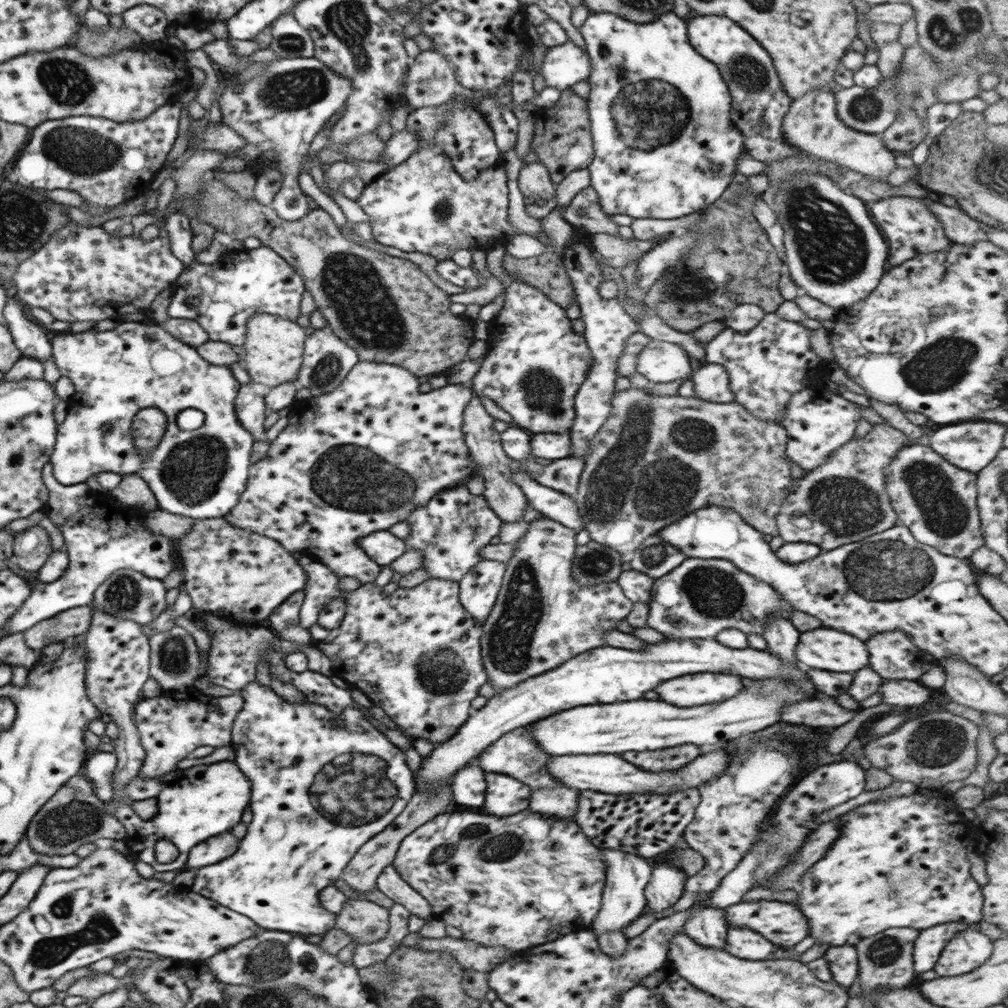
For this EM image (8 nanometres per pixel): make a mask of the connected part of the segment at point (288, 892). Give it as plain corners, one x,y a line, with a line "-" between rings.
258,681
250,682
250,684
241,688
238,694
244,699
244,704
242,710
236,715
233,724
231,745
235,752
233,761
252,783
249,805
253,819
247,825
246,838
242,838
240,848
234,856
230,856
228,860
222,860
220,864
210,864
210,866
198,870
198,876
196,876
196,882
194,882
194,893
201,894
209,900
214,900
218,905
238,912
240,915
248,916
263,930
289,932
304,937
311,934
324,935
325,932
334,928
337,915
330,914
328,910
324,910
320,906
320,892
327,887
329,888
336,880
341,879
342,872
345,872
346,866
352,861
356,852
373,836
382,832
402,812
402,809
409,803
417,790
415,776
408,768
404,750
388,741
388,737
374,727
364,717
360,709
352,706
343,709
341,714
338,714
338,719
343,722
343,726
339,726
339,724
329,720
331,714
328,713
326,707
314,704
307,699
301,703
292,704

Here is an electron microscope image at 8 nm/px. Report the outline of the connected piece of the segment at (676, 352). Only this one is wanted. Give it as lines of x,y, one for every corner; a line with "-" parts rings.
652,339
637,354
636,372
652,385
690,379
694,370
690,357
681,346

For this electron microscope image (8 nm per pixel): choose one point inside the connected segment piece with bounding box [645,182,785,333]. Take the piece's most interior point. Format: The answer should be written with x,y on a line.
741,268

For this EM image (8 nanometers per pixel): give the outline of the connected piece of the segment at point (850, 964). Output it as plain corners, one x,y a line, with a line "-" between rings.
840,946
830,948
824,958
828,961
832,976
842,986
852,986
854,980
859,978
858,958
856,948
852,946

